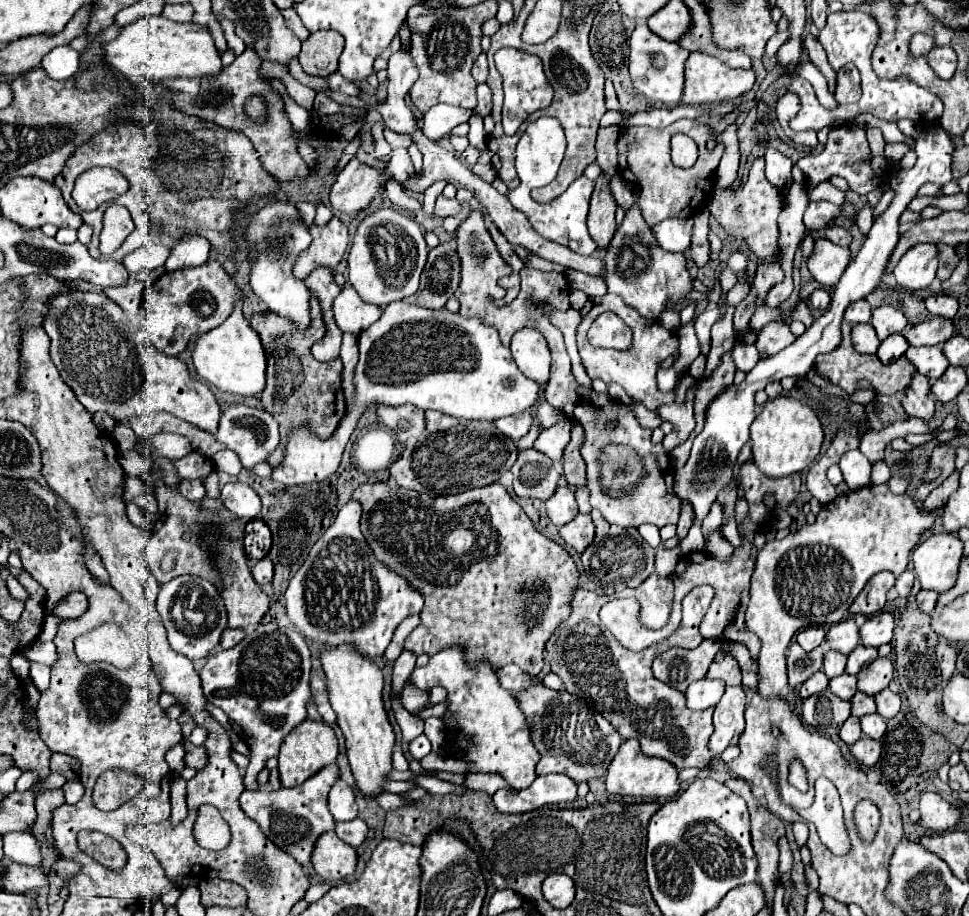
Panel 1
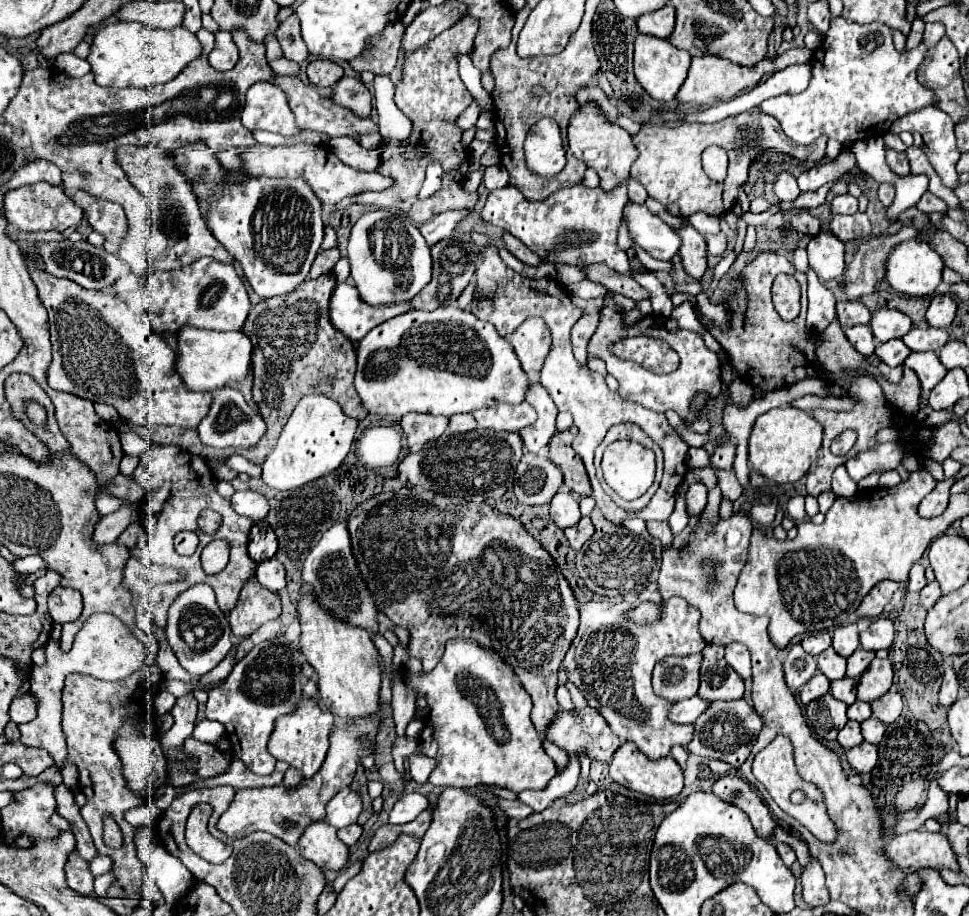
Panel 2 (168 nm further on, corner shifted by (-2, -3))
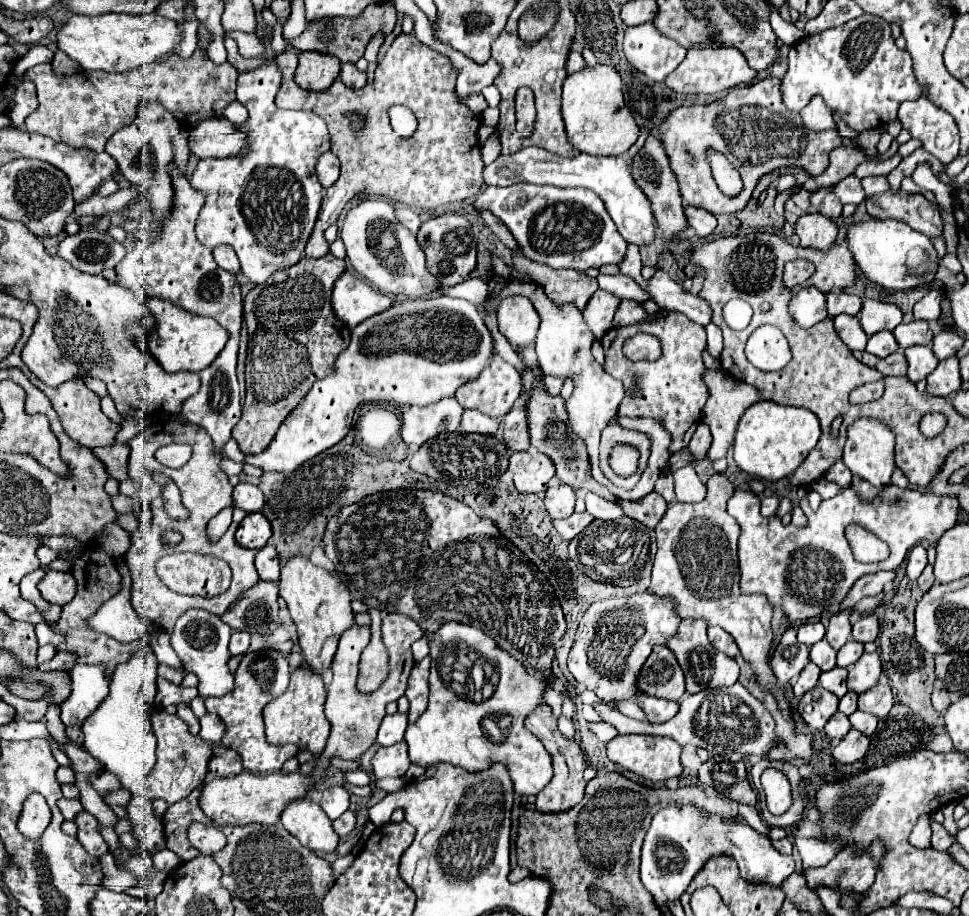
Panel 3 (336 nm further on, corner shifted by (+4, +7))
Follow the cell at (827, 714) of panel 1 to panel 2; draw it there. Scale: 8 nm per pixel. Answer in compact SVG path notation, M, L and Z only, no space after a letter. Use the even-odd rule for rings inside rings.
M833 694L811 700L805 712L815 734L823 740L837 740L837 732L847 724L847 704L837 700Z

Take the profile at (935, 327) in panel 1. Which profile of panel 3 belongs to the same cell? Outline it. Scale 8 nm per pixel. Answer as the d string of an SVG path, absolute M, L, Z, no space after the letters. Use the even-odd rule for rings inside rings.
M913 320L909 324L899 324L895 330L893 330L901 350L909 348L909 346L915 346L915 344L931 344L933 340L933 332L929 328L927 322L921 322L921 320Z

